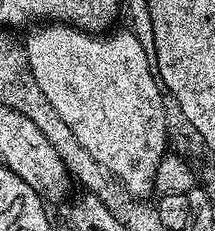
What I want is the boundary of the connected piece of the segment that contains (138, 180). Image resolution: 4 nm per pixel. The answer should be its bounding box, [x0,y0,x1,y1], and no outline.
[23,22,169,197]

